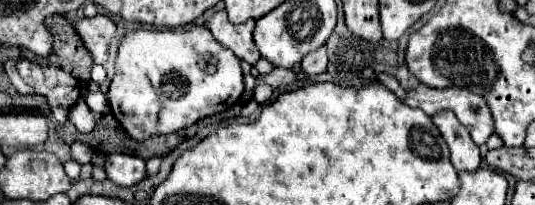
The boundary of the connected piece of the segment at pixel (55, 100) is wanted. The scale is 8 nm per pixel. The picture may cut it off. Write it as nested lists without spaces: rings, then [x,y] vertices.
[[[18,59],[18,73],[20,77],[34,89],[34,93],[40,93],[46,97],[52,117],[64,125],[68,121],[70,107],[80,99],[80,85],[76,85],[76,79],[60,71],[58,67],[40,67],[32,61],[20,61]]]

